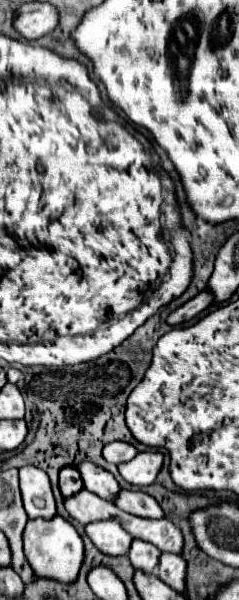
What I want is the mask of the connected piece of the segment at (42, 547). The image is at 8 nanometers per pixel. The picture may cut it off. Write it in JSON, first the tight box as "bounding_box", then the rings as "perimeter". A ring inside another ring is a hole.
{"bounding_box":[24,516,84,584],"perimeter":[[[54,516],[52,520],[30,520],[24,530],[24,554],[40,578],[50,578],[62,584],[70,584],[76,580],[82,562],[84,562],[84,542],[78,530],[66,522],[62,516]]]}

